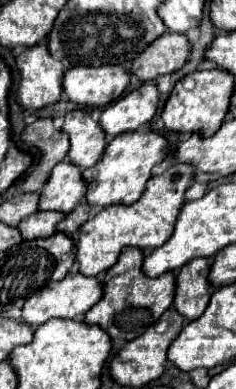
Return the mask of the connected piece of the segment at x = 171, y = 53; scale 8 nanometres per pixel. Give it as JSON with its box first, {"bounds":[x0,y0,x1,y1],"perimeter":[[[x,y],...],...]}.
{"bounds":[132,33,190,81],"perimeter":[[[164,33],[136,59],[132,73],[140,79],[156,81],[162,75],[180,71],[190,59],[190,41],[182,33]]]}

